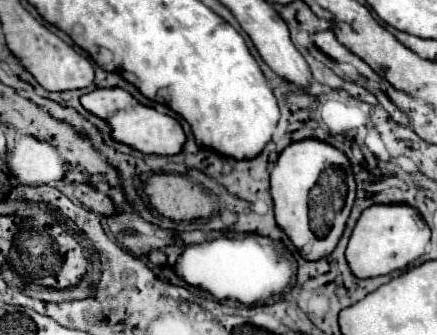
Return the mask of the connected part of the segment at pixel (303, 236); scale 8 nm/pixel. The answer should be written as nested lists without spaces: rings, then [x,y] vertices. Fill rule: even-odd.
[[[302,140],[302,142],[294,142],[288,148],[284,148],[284,152],[280,154],[276,166],[270,172],[270,194],[274,198],[274,218],[276,218],[276,226],[290,238],[290,242],[296,246],[296,250],[302,254],[304,260],[318,260],[318,258],[326,258],[338,244],[338,240],[342,238],[352,202],[356,198],[356,184],[354,184],[354,176],[352,176],[352,168],[348,158],[336,150],[334,146],[328,146],[324,142],[318,140]],[[326,168],[338,168],[344,172],[344,182],[346,182],[346,204],[344,208],[338,212],[338,216],[334,218],[332,230],[328,232],[326,238],[316,238],[310,230],[310,218],[308,218],[308,194],[312,190],[312,186],[318,182],[320,174]]]

